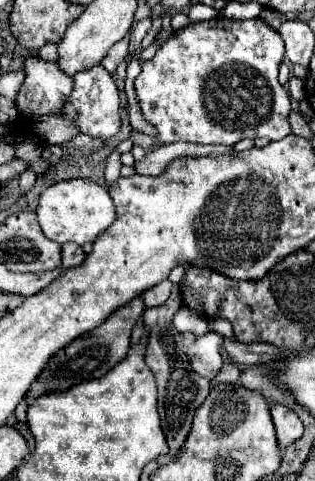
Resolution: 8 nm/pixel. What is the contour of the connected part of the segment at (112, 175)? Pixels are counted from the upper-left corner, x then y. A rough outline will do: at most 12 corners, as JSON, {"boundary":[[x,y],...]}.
{"boundary":[[111,152],[105,164],[105,180],[113,184],[119,178],[119,152]]}

